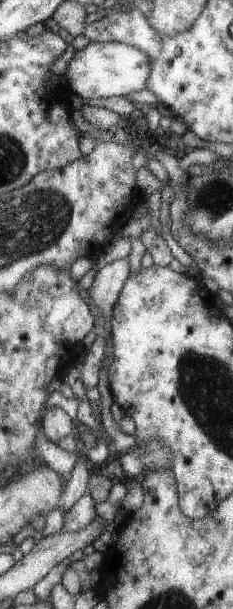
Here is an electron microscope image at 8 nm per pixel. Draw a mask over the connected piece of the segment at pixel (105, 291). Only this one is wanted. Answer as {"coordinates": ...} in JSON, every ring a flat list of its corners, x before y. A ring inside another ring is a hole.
{"coordinates":[[129,256,122,260,114,260,96,274,94,284,88,290,91,302,99,307,108,318,112,317,113,307,130,276,130,271]]}

